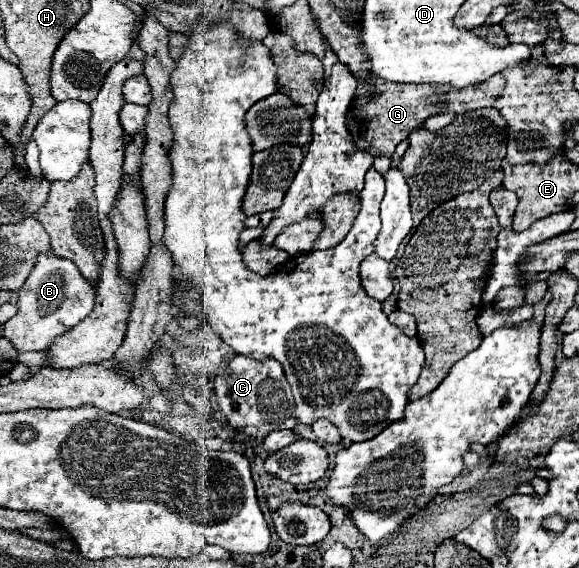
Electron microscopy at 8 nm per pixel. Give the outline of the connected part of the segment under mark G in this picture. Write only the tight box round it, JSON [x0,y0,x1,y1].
[347,74,505,156]

